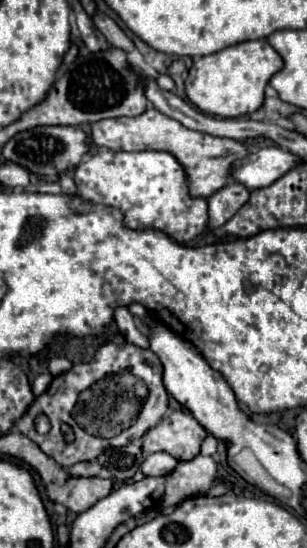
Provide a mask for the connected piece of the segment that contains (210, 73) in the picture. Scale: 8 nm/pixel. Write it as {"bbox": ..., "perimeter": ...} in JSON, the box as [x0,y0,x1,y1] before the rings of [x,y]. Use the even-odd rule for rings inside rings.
{"bbox":[186,38,282,118],"perimeter":[[[266,38],[240,42],[196,60],[186,78],[186,94],[192,104],[196,104],[206,114],[238,118],[242,114],[252,114],[262,106],[264,88],[272,74],[276,74],[280,68],[282,58]]]}

